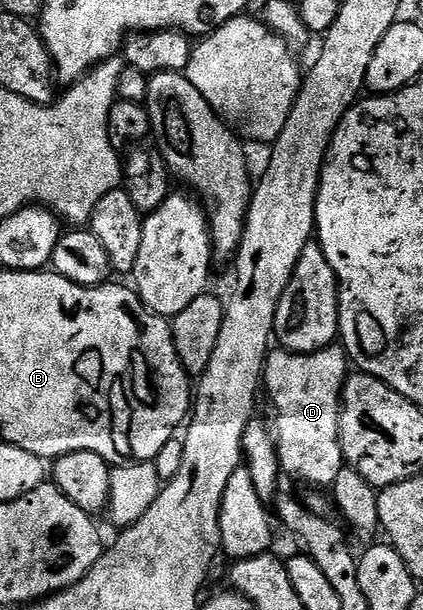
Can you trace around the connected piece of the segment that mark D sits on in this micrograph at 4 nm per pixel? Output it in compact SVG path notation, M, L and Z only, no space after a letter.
M335 343L315 353L290 353L281 347L271 348L266 355L264 366L264 393L270 396L274 408L272 432L278 447L278 464L288 478L299 477L310 485L332 487L336 475L344 468L342 448L340 447L340 415L342 414L342 389L348 376L348 358L345 348Z

